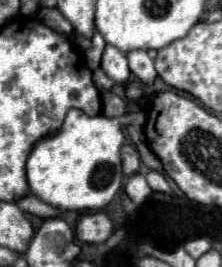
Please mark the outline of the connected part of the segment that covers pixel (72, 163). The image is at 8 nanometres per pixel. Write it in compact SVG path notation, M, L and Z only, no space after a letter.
M70 109L62 127L34 143L26 161L28 189L40 201L74 213L102 211L122 189L120 147L124 143L122 121L104 115L88 117Z

